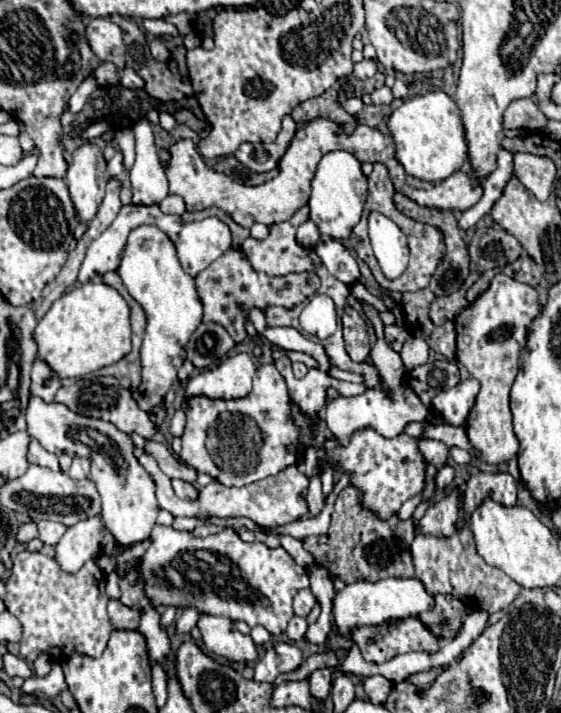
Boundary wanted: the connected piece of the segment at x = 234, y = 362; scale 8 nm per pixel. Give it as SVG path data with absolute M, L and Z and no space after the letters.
M236 353L222 361L216 369L200 371L190 377L186 385L186 397L206 395L212 399L240 399L252 389L252 377L256 365L248 353Z

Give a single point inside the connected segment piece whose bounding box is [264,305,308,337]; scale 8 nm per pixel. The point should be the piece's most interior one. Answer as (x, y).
(275, 316)

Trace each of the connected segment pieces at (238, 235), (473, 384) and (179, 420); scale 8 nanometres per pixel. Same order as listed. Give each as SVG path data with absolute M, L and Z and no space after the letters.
M210 207L210 209L198 211L198 213L184 213L182 219L184 219L184 221L194 221L194 219L206 219L206 217L210 217L210 215L222 219L222 223L226 223L226 225L230 227L230 233L232 233L232 249L240 249L242 241L250 237L250 231L248 231L248 229L236 225L236 223L234 223L226 213L222 213L222 211L216 209L216 207Z
M470 377L466 381L460 381L456 387L448 389L448 391L440 391L434 399L432 399L432 411L446 421L450 425L458 425L464 427L468 413L474 405L476 393L480 389L480 383Z
M179 409L174 413L170 423L170 432L174 437L181 437L186 424L186 415L183 409Z

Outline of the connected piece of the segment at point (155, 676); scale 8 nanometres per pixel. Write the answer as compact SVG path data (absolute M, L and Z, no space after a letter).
M152 663L152 687L156 695L166 695L166 671L160 663Z

